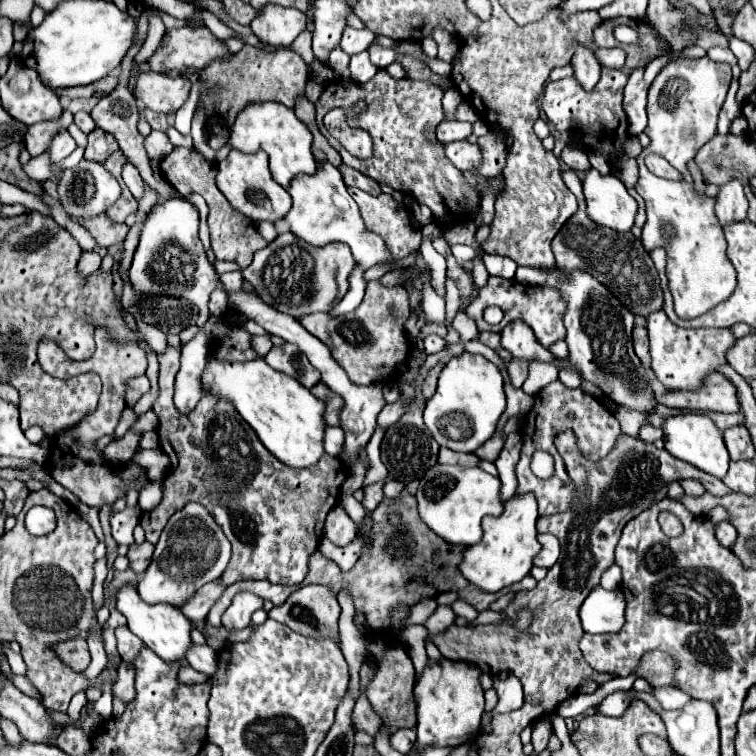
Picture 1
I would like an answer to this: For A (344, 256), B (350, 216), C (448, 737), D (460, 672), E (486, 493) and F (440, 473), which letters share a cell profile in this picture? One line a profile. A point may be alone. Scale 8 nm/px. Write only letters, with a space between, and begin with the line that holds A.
A
B
C D
E F

